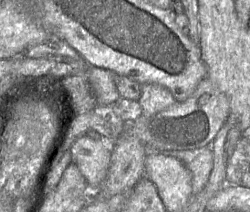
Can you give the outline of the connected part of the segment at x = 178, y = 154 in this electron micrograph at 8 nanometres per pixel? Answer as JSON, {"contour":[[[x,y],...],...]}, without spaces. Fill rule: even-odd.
{"contour":[[[211,145],[193,150],[174,150],[160,152],[178,159],[192,176],[192,194],[200,193],[206,186],[214,166]]]}

